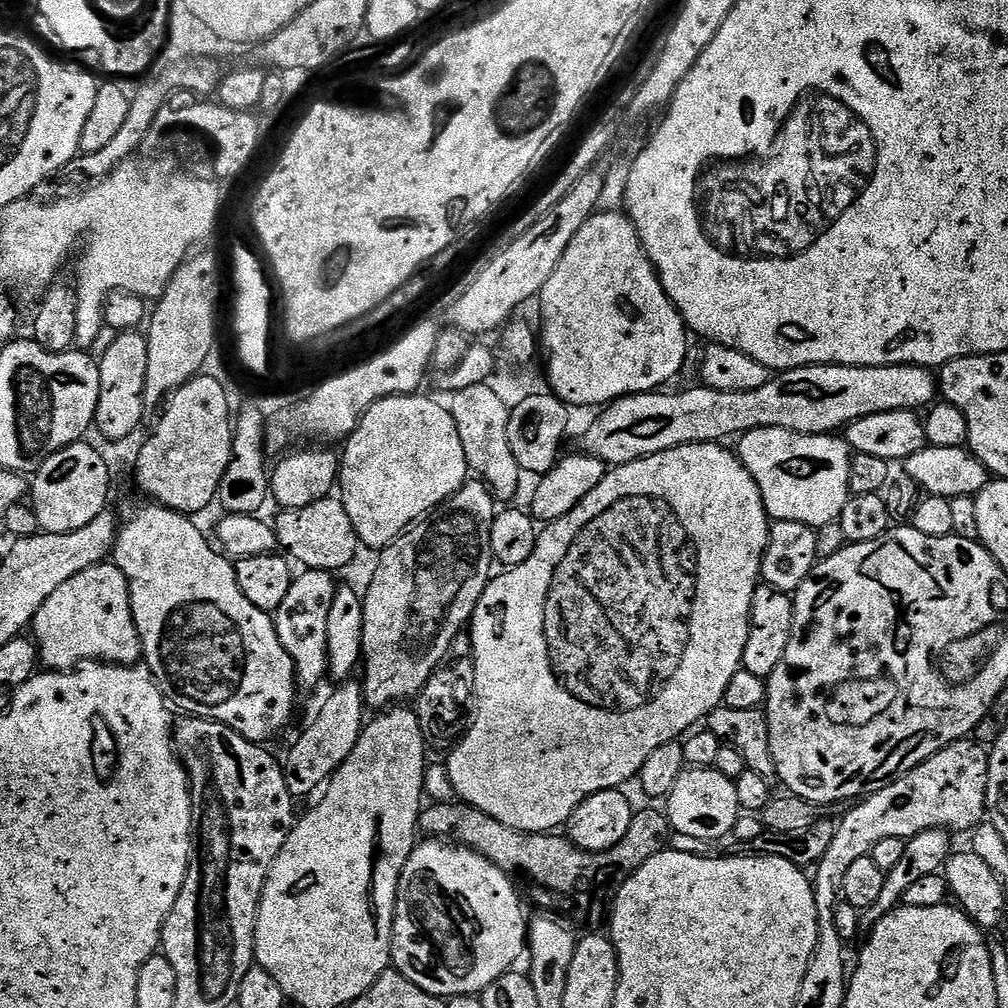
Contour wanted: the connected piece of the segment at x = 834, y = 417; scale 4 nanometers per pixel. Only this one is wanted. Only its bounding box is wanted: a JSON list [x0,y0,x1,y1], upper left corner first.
[584,364,938,466]

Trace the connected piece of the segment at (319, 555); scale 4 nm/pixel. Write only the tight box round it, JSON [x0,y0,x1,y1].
[274,498,361,574]

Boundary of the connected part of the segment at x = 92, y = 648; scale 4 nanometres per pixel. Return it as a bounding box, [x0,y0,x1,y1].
[30,562,144,672]

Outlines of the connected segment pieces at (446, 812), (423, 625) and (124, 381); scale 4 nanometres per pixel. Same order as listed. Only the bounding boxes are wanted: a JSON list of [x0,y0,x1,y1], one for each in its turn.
[[418,802,669,924],[362,478,498,710],[95,330,148,442]]

